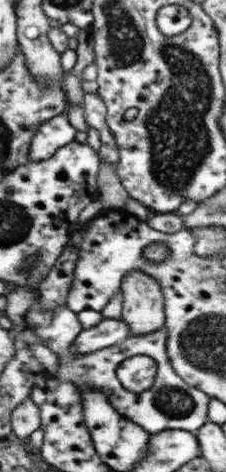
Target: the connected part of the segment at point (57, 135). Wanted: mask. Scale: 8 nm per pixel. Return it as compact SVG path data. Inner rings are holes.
M67 112L40 124L32 138L29 151L30 161L46 160L52 157L57 149L75 140L77 129L68 120Z

